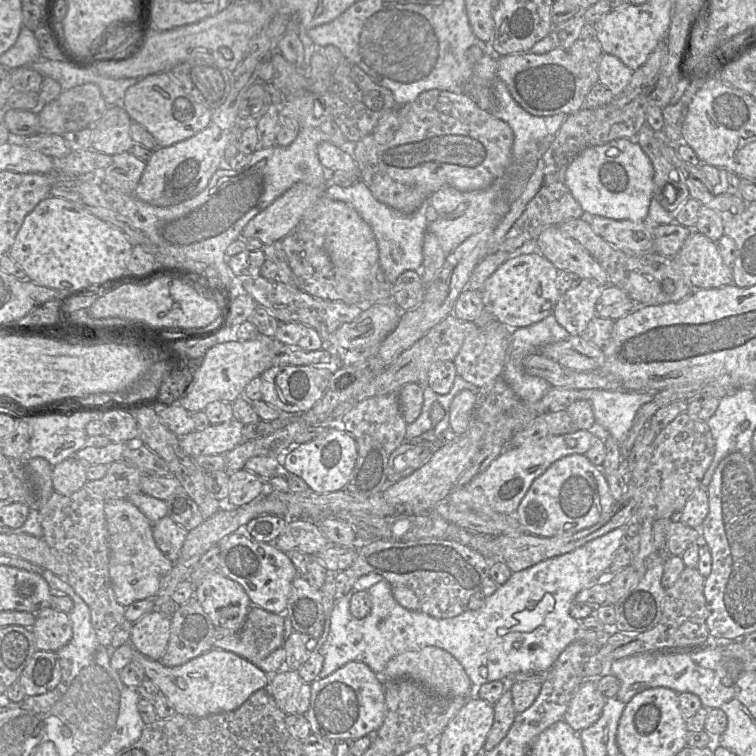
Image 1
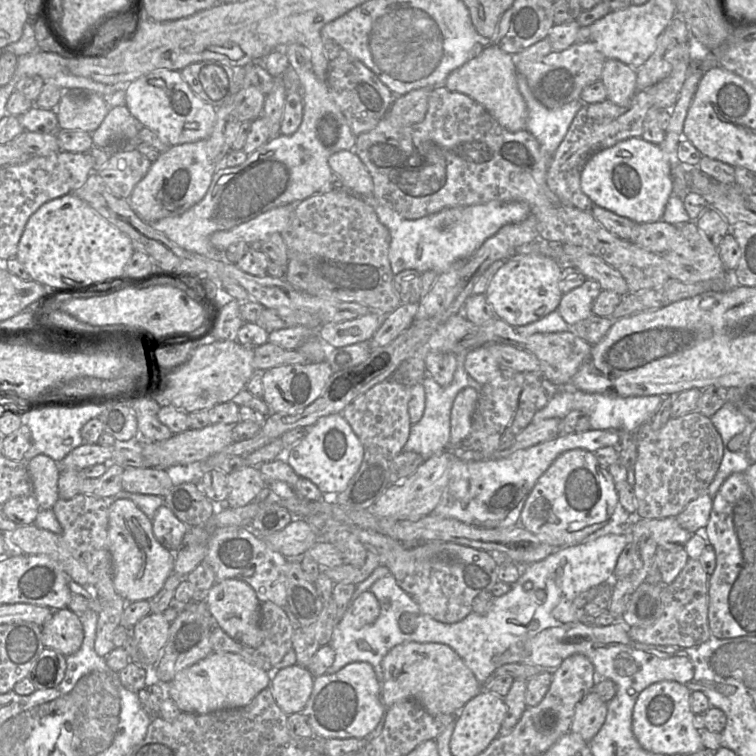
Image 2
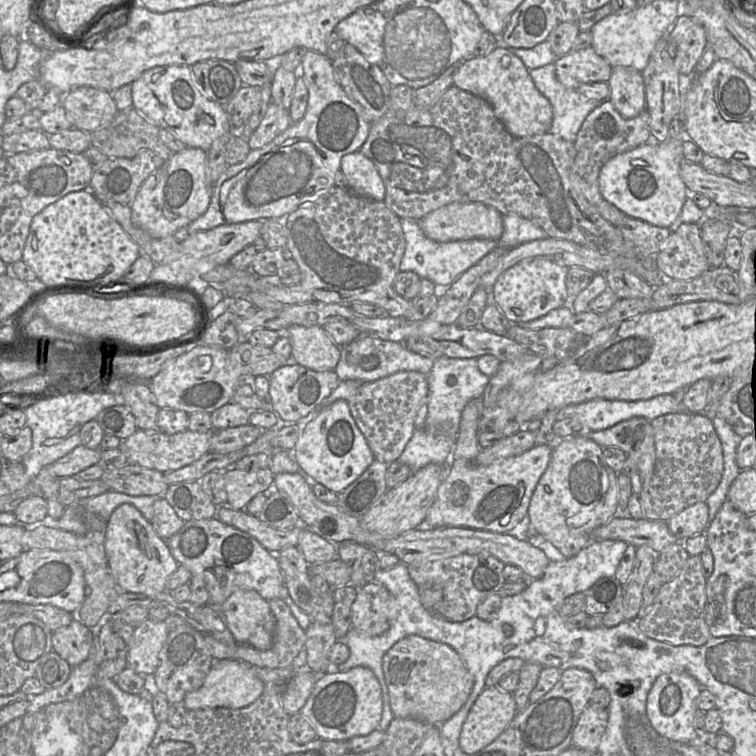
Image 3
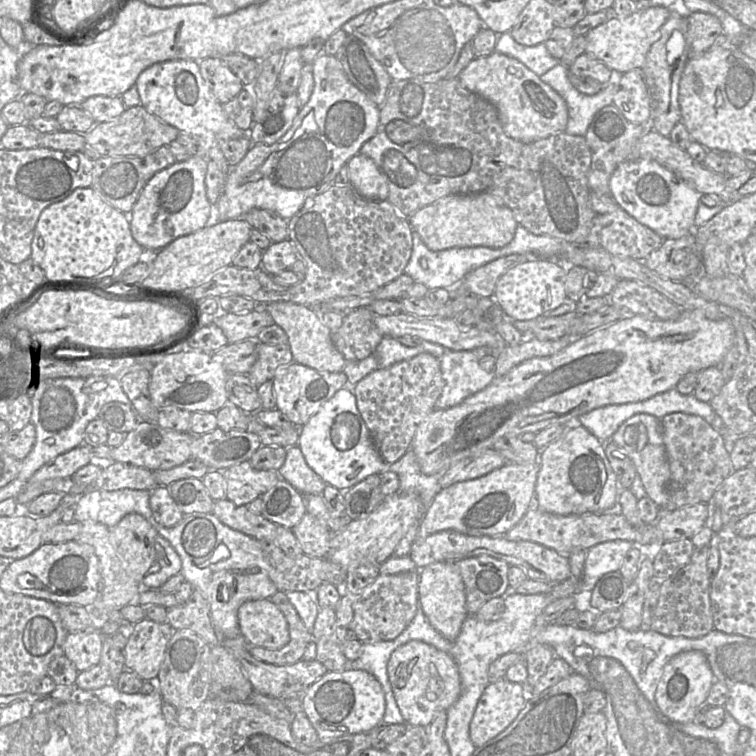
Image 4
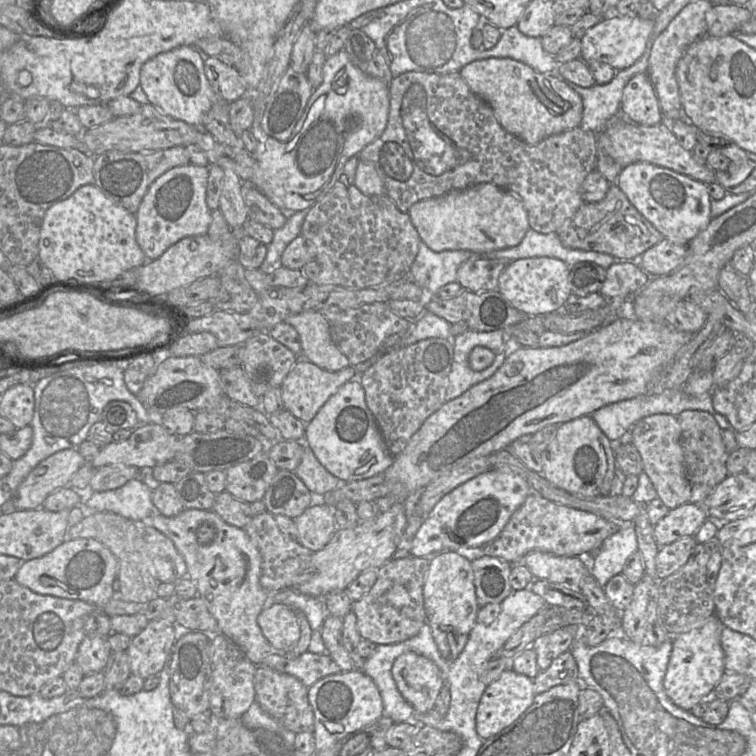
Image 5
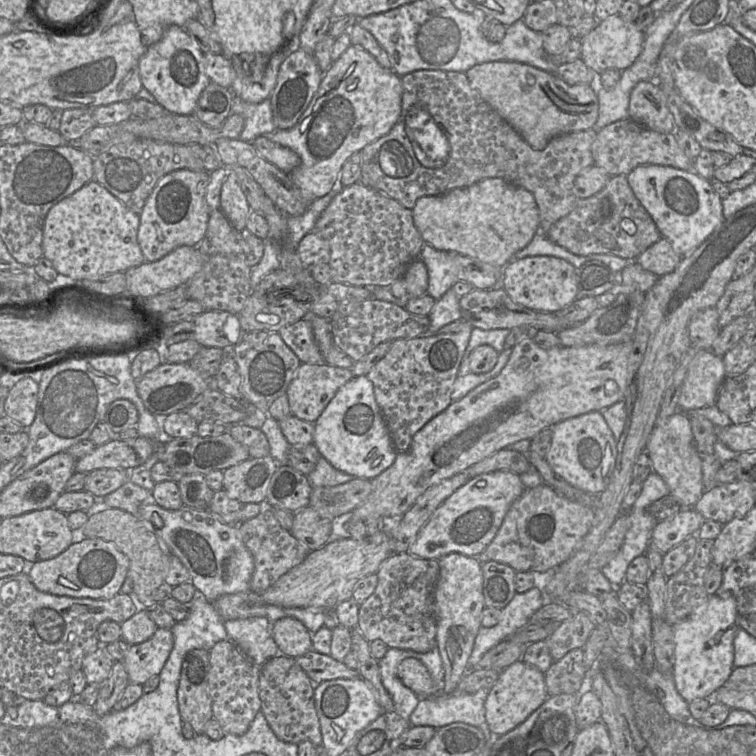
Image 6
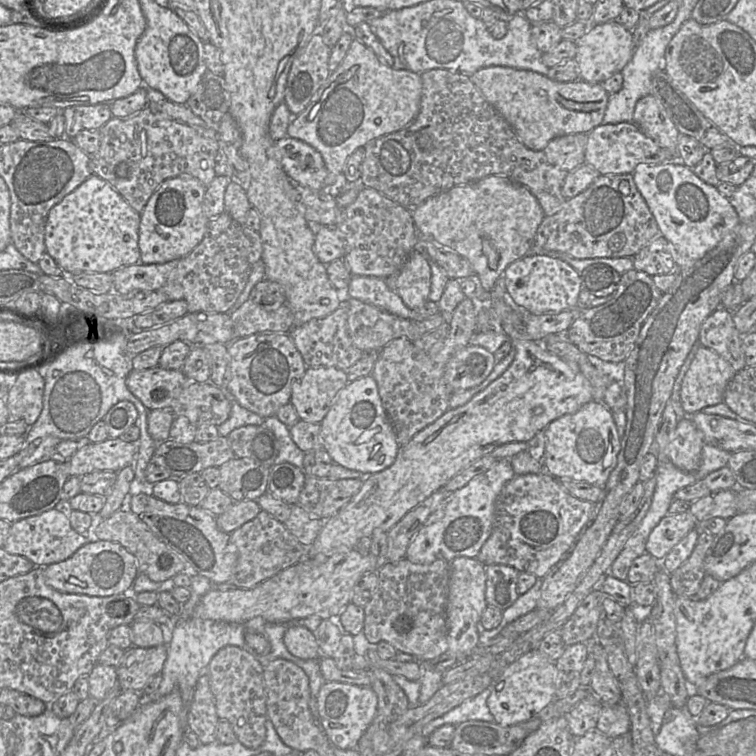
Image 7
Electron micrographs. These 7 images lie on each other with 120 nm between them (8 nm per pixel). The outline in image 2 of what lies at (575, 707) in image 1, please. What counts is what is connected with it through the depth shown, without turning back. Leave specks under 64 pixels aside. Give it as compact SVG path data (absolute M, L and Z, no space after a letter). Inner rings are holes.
M593 691L576 706L571 733L589 743L603 726L607 715L607 703Z

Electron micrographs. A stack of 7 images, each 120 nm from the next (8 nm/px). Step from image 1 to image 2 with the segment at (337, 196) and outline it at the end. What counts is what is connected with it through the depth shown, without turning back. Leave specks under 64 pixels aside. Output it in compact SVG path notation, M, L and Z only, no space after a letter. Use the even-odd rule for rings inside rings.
M518 73L517 85L528 111L525 130L537 140L545 153L552 156L584 103L578 99L558 109L548 109L535 99L525 77ZM373 196L361 197L375 210L379 221L389 231L388 257L393 275L403 270L417 270L420 273L433 270L441 274L454 262L470 258L501 227L524 221L531 214L529 206L524 202L491 201L480 205L447 208L416 220L407 220L379 204Z

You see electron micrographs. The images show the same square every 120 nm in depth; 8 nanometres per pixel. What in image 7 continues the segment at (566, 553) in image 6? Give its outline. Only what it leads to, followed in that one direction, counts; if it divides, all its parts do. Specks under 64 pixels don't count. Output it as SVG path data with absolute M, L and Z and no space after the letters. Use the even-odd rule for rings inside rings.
M546 471L515 475L495 501L492 531L476 559L485 566L507 565L542 579L571 550L594 505L571 495Z

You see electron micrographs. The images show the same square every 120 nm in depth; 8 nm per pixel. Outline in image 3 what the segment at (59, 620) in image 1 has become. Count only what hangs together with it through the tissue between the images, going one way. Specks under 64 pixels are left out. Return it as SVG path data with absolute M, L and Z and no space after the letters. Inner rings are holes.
M77 618L52 632L52 647L71 667L79 665L91 654L93 632Z

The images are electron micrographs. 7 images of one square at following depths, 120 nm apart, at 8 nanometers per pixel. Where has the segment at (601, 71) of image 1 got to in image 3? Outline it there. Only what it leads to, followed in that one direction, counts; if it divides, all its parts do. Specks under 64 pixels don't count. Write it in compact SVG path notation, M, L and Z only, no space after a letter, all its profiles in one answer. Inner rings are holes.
M612 67L607 83L608 100L623 118L635 118L646 110L645 86L641 72L634 68Z

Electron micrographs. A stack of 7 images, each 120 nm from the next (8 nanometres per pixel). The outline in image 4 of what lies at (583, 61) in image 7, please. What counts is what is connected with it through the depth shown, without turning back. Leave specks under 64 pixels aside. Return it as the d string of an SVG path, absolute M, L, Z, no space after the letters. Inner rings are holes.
M651 6L643 12L608 19L584 35L586 38L585 53L602 61L610 70L616 70L621 74L641 69L650 47L658 39L660 29L670 14L671 11L668 8Z

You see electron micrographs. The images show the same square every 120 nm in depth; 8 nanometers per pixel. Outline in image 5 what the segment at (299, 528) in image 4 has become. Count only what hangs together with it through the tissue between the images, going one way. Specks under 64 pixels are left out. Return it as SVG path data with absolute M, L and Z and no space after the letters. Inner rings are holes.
M312 494L312 505L294 519L298 542L312 552L322 550L338 529L333 509L322 502L322 497Z

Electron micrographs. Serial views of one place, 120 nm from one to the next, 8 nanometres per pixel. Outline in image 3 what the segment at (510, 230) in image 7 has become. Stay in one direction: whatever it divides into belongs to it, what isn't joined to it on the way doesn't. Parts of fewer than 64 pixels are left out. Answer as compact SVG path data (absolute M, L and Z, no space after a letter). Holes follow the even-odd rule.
M478 202L448 204L427 214L418 222L425 236L436 242L469 239L496 240L503 233L502 214L494 208Z

